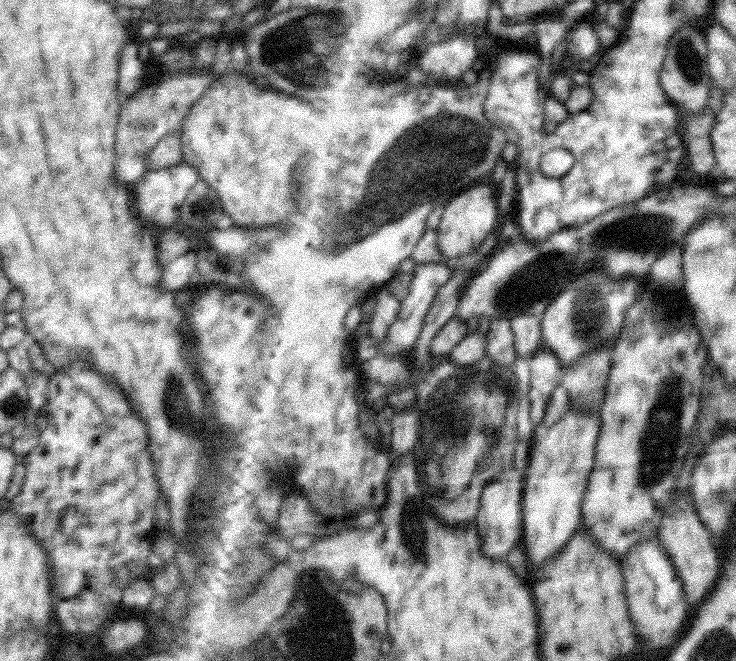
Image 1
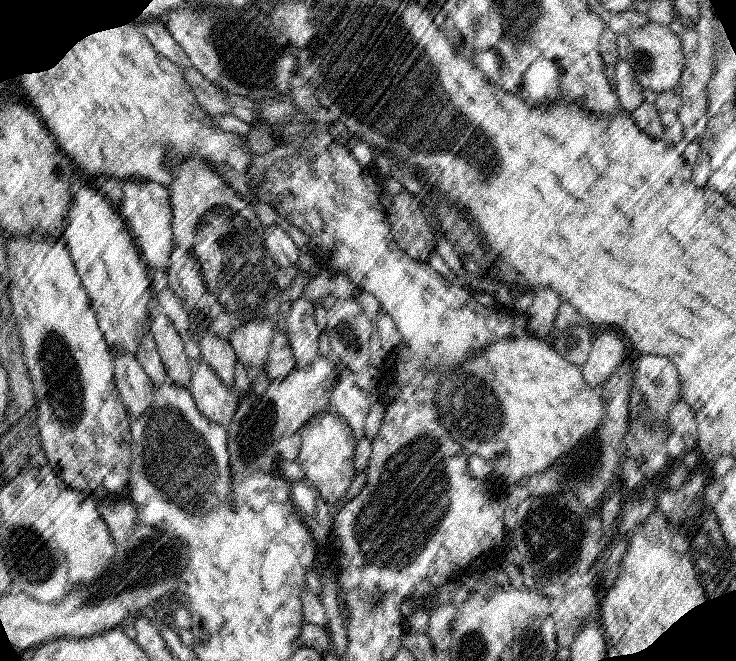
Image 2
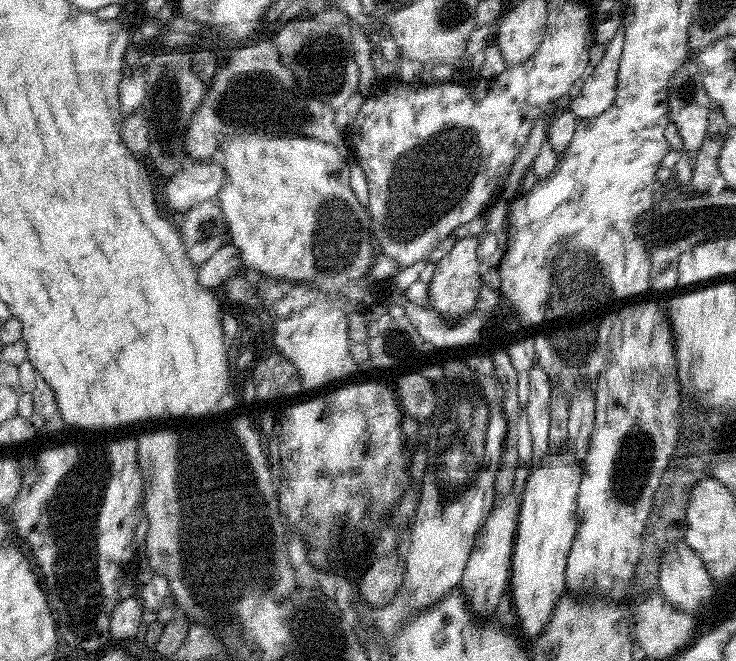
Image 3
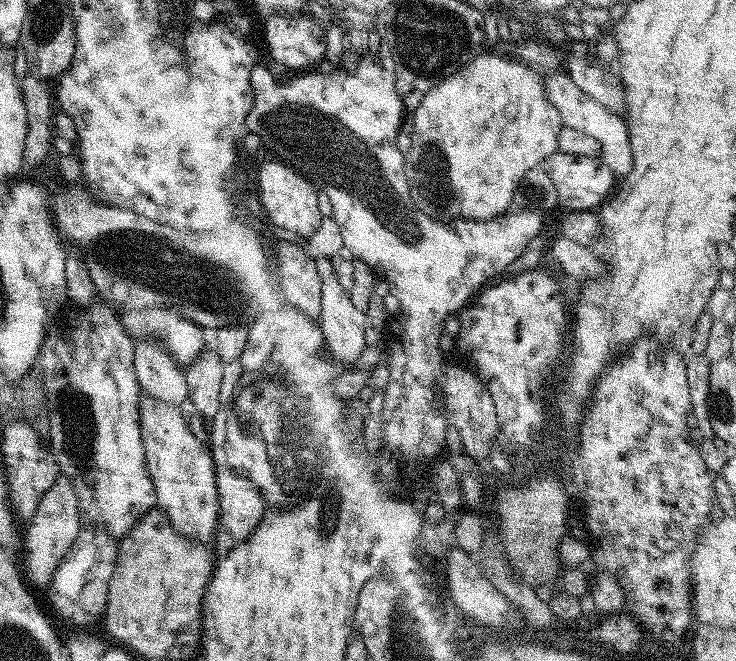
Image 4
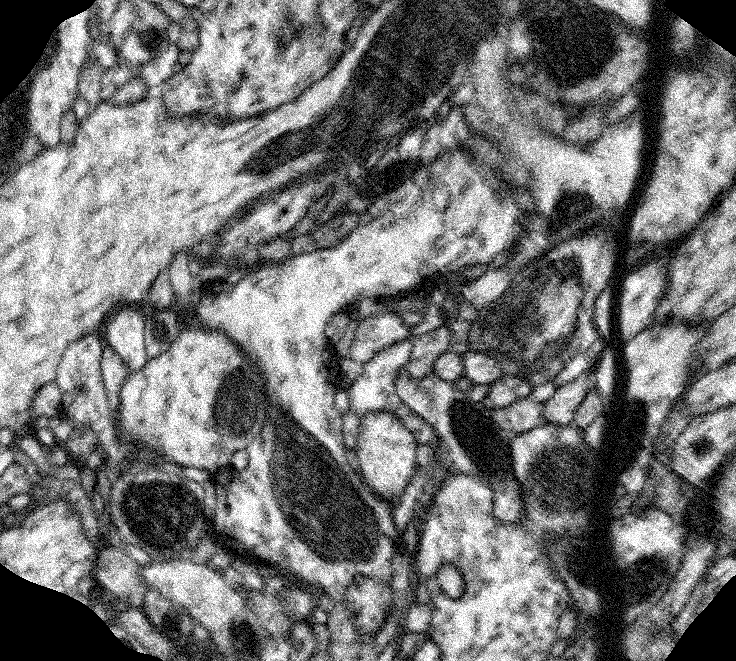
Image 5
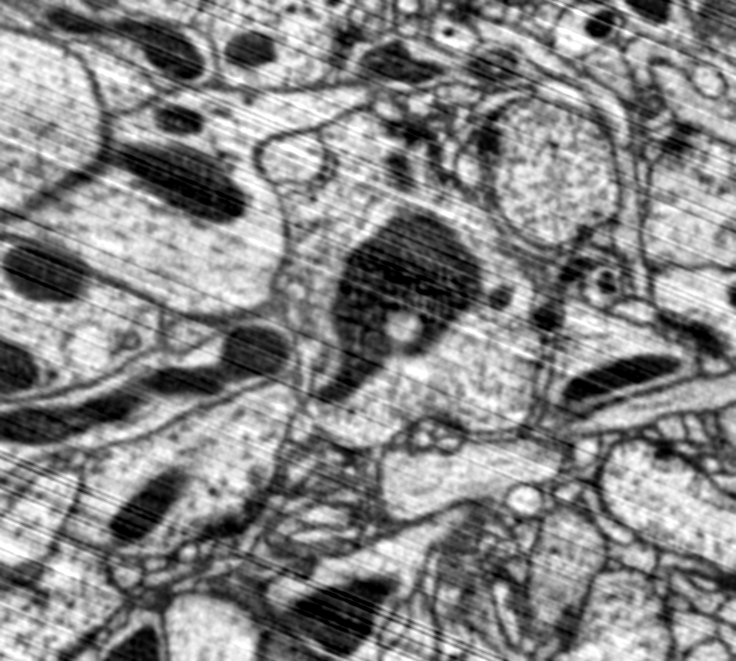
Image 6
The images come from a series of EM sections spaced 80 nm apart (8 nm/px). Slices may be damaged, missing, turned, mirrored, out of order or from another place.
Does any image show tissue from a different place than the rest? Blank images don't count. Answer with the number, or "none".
6

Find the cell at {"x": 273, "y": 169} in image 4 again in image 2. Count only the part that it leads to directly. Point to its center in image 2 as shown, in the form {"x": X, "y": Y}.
{"x": 326, "y": 453}

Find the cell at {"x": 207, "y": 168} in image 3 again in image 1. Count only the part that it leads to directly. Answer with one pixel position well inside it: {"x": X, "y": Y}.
{"x": 157, "y": 198}

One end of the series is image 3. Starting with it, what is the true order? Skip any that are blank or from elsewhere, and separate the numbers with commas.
3, 2, 5, 1, 4

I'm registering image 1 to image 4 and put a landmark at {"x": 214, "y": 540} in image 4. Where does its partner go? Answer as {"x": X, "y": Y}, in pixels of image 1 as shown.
{"x": 527, "y": 541}

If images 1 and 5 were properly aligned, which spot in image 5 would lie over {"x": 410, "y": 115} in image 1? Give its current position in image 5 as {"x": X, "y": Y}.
{"x": 281, "y": 530}

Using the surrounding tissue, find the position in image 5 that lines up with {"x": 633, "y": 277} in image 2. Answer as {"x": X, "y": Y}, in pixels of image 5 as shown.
{"x": 108, "y": 254}

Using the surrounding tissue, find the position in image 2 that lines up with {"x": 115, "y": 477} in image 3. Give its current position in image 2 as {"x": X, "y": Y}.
{"x": 493, "y": 31}

